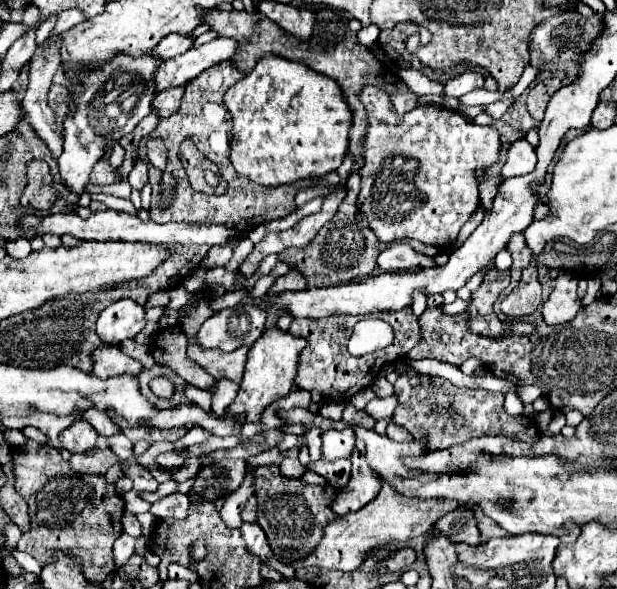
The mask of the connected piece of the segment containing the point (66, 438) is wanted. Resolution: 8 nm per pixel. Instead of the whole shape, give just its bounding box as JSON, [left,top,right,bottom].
[58,421,98,453]

